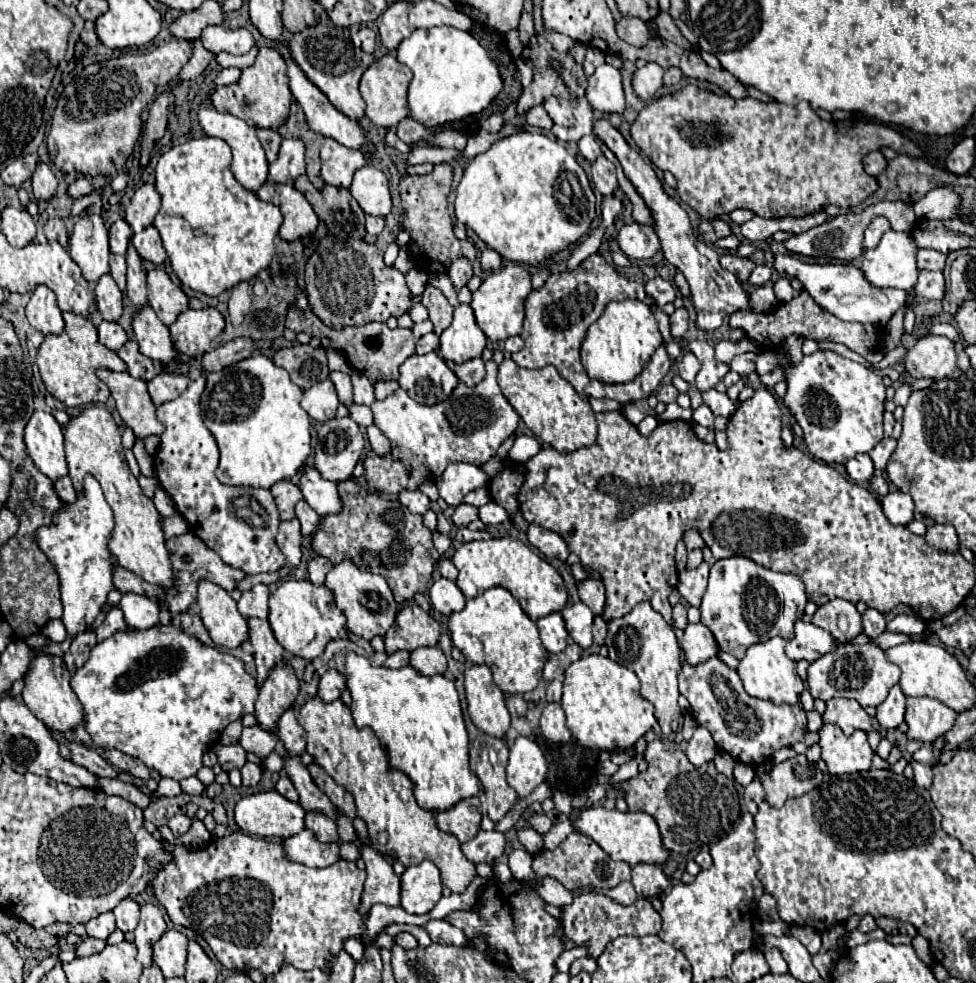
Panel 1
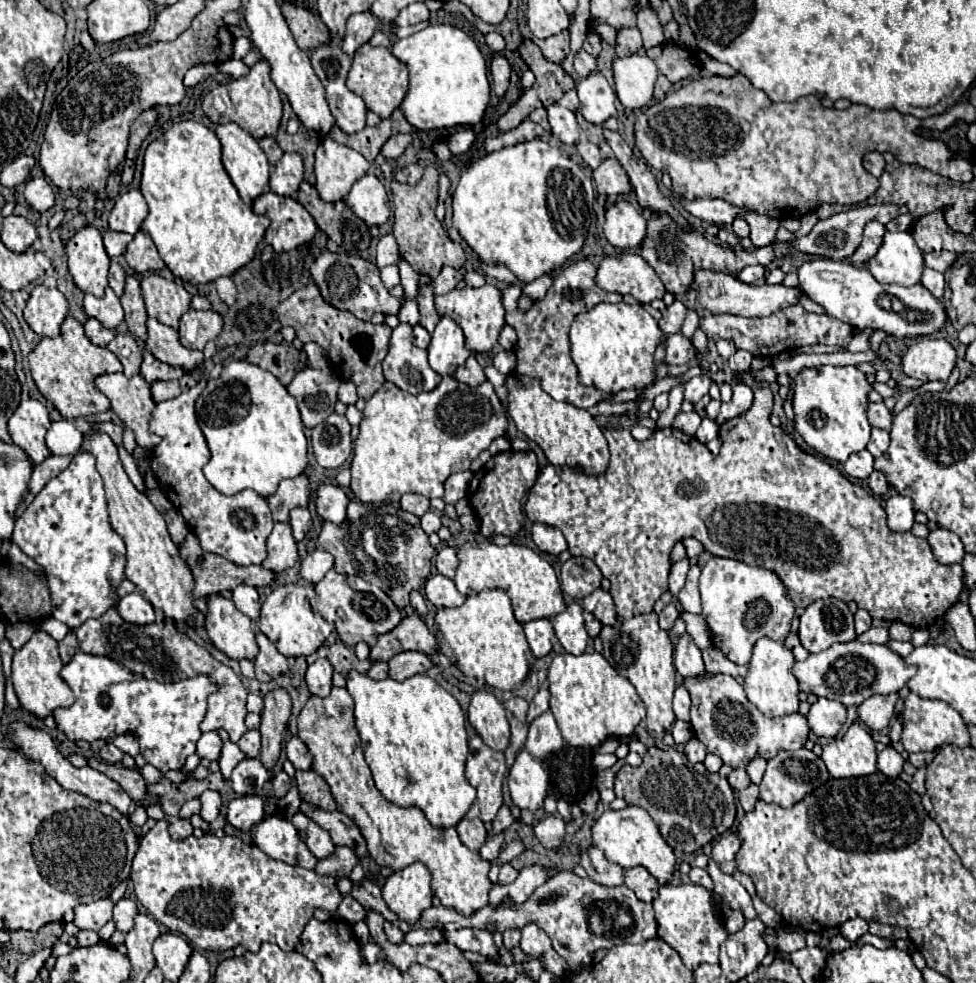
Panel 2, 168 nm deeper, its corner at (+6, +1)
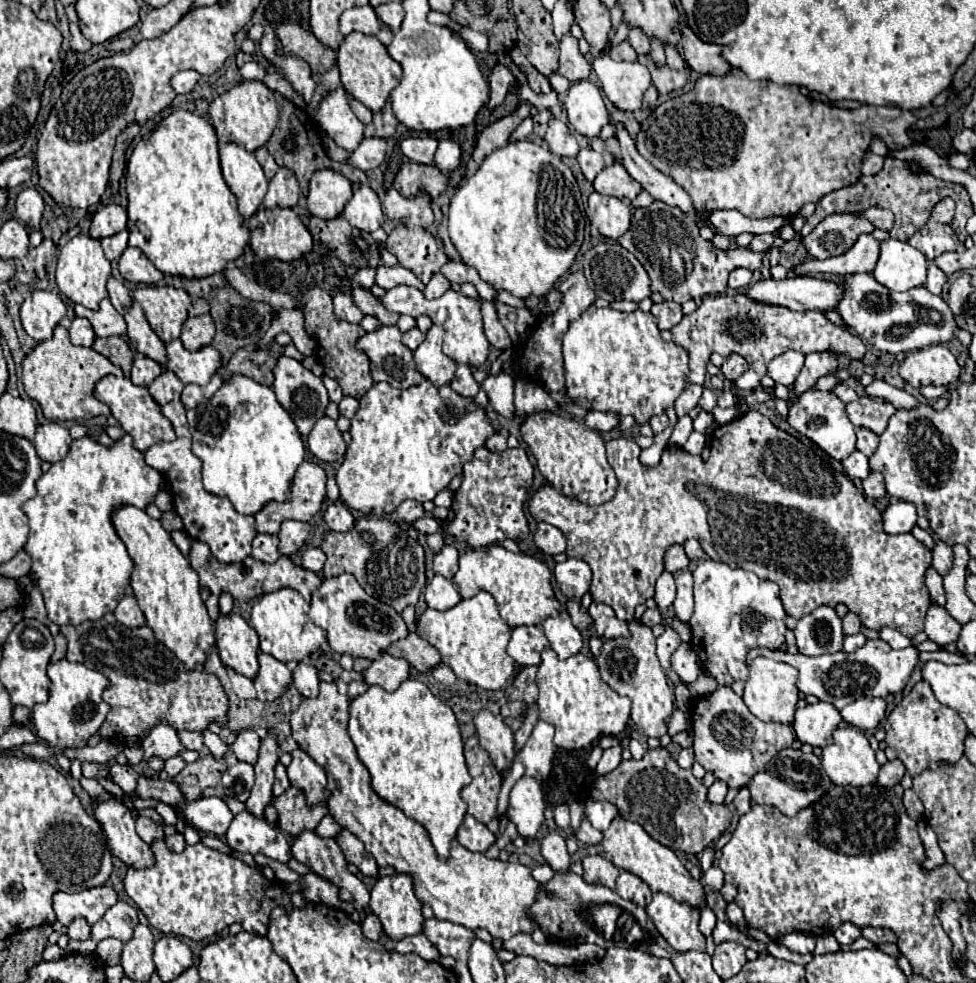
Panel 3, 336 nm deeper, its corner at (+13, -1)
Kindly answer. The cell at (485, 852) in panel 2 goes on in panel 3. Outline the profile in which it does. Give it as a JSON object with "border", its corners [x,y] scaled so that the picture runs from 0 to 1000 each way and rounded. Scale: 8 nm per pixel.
{"border":[[[550,733],[544,750],[540,752],[536,764],[528,770],[526,782],[522,786],[522,790],[517,792],[513,807],[511,807],[511,821],[509,821],[509,831],[513,831],[519,825],[519,811],[524,805],[524,799],[536,790],[536,788],[544,788],[548,790],[552,797],[563,790],[563,784],[566,783],[566,774],[571,763],[574,763],[567,756],[567,746],[569,740],[558,736],[558,733]]]}

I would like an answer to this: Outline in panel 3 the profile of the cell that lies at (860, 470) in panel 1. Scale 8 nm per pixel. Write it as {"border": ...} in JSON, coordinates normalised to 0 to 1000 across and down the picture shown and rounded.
{"border":[[[874,459],[868,467],[862,469],[864,475],[866,475],[866,481],[872,485],[872,487],[886,487],[890,483],[890,469],[888,465],[882,461],[882,459]]]}

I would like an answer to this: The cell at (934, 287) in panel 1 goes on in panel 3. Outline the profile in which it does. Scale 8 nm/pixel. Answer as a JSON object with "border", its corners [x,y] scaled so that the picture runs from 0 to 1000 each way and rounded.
{"border":[[[952,270],[952,274],[950,274],[950,286],[948,286],[948,292],[956,298],[956,300],[964,300],[964,292],[966,292],[966,288],[970,286],[970,280],[962,274],[962,272],[958,272],[958,270]]]}

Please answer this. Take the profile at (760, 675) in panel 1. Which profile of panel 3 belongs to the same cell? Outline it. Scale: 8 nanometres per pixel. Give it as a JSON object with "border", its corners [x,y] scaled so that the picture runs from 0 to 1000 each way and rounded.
{"border":[[[782,666],[774,668],[767,677],[767,691],[763,693],[763,703],[761,703],[763,717],[780,733],[813,736],[815,717],[817,717],[817,711],[819,711],[819,703],[815,699],[815,689],[817,689],[815,679],[786,670]]]}

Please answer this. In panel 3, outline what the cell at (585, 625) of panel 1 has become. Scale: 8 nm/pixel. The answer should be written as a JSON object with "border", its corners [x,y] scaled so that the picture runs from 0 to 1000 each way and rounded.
{"border":[[[575,622],[573,628],[563,628],[560,632],[556,632],[556,642],[565,654],[565,660],[575,670],[581,670],[581,668],[593,664],[593,660],[597,656],[595,644],[585,634],[585,628],[581,622]]]}

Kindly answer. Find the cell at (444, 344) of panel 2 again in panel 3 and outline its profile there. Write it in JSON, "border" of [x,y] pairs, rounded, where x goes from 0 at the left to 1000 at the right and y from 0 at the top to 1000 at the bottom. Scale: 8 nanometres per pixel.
{"border":[[[444,331],[438,337],[435,347],[425,355],[427,375],[444,392],[458,392],[458,390],[462,390],[462,384],[466,381],[466,375],[468,375],[468,369],[462,363],[458,363],[454,359],[454,355],[452,355],[454,341],[456,341],[454,333]]]}

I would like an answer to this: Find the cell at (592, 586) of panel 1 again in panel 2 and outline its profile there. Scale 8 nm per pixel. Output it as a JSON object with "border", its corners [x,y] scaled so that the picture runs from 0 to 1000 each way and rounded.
{"border":[[[611,599],[609,603],[605,603],[602,607],[596,609],[596,617],[605,624],[609,624],[609,628],[617,634],[617,636],[625,636],[625,638],[633,638],[633,626],[631,626],[631,617],[629,611],[625,607],[623,601],[619,599]]]}

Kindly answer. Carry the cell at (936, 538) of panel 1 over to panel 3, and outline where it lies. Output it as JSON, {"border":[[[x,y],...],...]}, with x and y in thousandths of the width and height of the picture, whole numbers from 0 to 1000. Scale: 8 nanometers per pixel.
{"border":[[[960,550],[958,556],[954,558],[954,563],[956,563],[956,579],[962,585],[968,585],[976,575],[976,558],[970,552]]]}

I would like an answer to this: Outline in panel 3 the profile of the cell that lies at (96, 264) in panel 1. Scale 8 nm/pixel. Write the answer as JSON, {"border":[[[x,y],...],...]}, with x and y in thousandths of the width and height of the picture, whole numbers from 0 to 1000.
{"border":[[[91,239],[75,241],[60,257],[58,266],[58,292],[65,300],[69,300],[75,308],[83,308],[91,314],[101,314],[101,306],[110,302],[108,286],[114,280],[114,270],[106,259],[106,253],[99,243]]]}

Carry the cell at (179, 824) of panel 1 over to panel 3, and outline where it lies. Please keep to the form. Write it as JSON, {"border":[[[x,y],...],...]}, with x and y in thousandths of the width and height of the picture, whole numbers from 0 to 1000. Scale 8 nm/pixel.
{"border":[[[177,847],[177,849],[173,849],[171,851],[171,862],[175,864],[175,866],[179,866],[179,868],[185,868],[188,864],[190,864],[190,851],[188,851],[188,847]]]}

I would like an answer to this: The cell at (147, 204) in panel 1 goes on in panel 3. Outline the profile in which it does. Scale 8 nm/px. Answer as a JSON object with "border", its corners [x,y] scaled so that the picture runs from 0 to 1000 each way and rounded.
{"border":[[[108,209],[103,215],[95,219],[91,239],[95,243],[106,243],[126,235],[128,231],[130,231],[130,213],[124,209]]]}

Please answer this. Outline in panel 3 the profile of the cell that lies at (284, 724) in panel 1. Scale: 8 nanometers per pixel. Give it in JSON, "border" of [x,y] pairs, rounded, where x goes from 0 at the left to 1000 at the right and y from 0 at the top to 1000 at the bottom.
{"border":[[[302,762],[298,766],[298,776],[294,780],[294,788],[298,792],[298,799],[306,801],[317,819],[323,819],[327,815],[335,813],[335,790],[333,790],[333,782],[329,778],[325,778],[310,762]]]}

